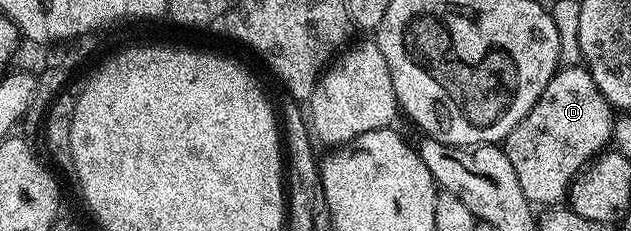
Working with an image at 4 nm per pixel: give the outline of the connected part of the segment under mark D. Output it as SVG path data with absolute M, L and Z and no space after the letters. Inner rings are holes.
M578 63L558 68L551 83L543 87L543 95L539 95L535 107L527 111L525 118L507 134L503 142L507 159L511 159L511 168L519 178L519 187L523 187L523 195L527 195L529 202L537 207L553 207L564 202L573 178L610 144L614 120L613 106L599 91L595 79L584 64Z

